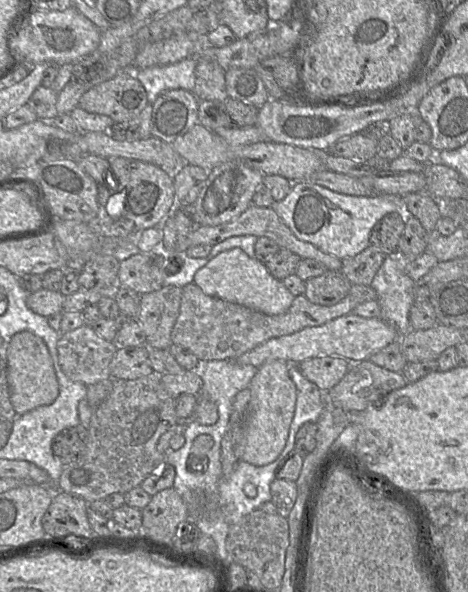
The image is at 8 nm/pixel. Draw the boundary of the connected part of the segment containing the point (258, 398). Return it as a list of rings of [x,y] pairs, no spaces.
[[[273,360],[259,367],[249,389],[250,402],[244,415],[232,426],[232,444],[239,461],[254,466],[265,466],[273,462],[283,451],[294,416],[297,401],[297,388],[289,374],[290,364]]]

